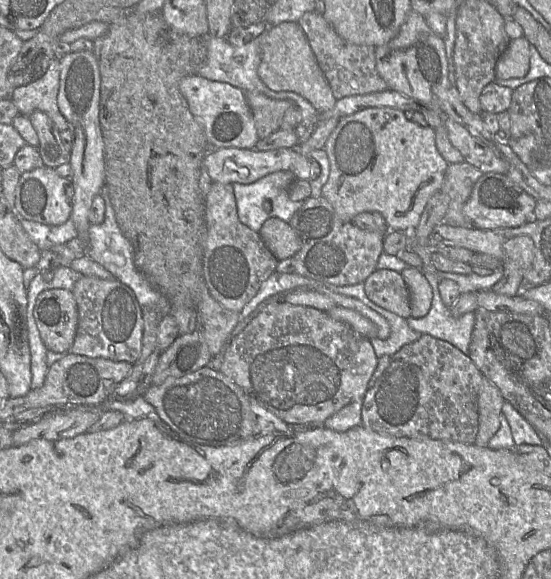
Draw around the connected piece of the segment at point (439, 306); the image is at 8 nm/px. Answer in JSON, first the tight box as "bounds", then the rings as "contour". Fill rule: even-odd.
{"bounds":[406,261,474,355],"contour":[[[422,261],[421,272],[428,280],[432,291],[433,299],[429,312],[421,318],[408,317],[406,319],[411,329],[422,334],[428,334],[441,340],[447,341],[464,354],[468,355],[471,335],[474,327],[474,312],[466,313],[455,317],[441,298],[438,290],[439,279],[436,273],[427,268]]]}

